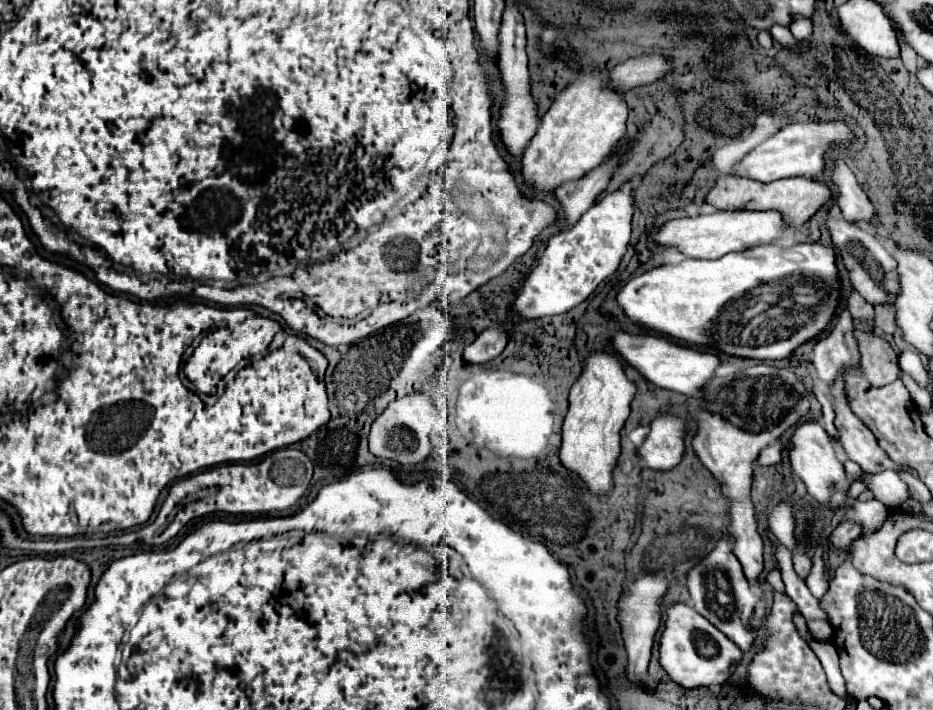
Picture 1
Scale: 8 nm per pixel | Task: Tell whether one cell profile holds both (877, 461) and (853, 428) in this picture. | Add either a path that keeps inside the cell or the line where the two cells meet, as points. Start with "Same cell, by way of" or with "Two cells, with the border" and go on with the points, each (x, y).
Same cell, by way of (862, 446)

